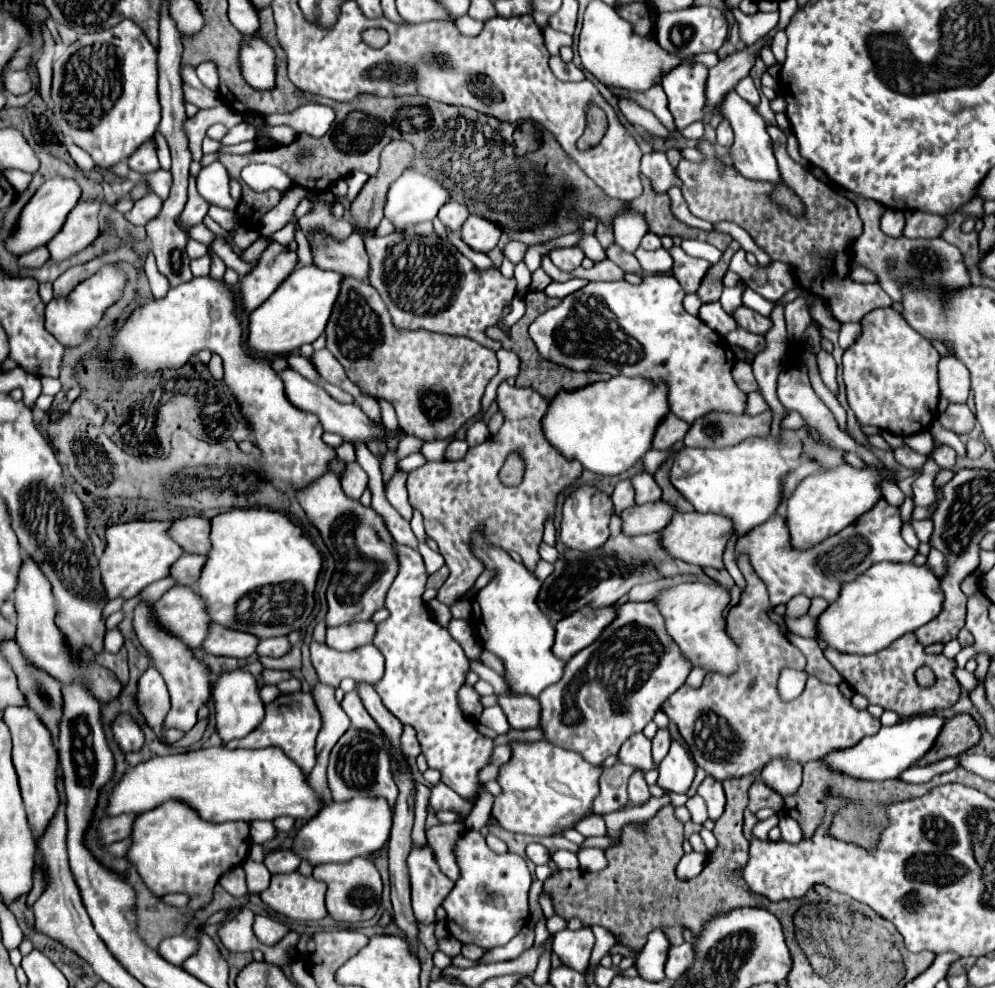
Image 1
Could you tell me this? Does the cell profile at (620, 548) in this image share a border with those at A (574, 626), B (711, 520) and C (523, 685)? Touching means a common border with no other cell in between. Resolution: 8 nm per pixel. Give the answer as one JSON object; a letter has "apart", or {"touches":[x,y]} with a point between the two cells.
{"A":{"touches":[584,606]},"B":{"touches":[674,556]},"C":{"touches":[540,608]}}

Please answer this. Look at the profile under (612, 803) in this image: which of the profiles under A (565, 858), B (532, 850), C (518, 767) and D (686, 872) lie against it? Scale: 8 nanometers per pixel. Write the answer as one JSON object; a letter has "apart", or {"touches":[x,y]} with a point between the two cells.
{"A":"apart","B":"apart","C":{"touches":[599,790]},"D":"apart"}

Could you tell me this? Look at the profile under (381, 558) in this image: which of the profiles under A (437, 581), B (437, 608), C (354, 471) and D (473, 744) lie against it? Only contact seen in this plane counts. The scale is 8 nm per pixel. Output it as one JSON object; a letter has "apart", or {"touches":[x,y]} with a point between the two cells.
{"A":"apart","B":"apart","C":{"touches":[345,493]},"D":{"touches":[396,572]}}

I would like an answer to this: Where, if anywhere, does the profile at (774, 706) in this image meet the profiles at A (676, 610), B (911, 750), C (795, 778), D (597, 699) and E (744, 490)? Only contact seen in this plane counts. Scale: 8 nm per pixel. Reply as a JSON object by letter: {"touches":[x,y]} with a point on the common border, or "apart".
{"A":{"touches":[740,654]},"B":{"touches":[853,745]},"C":{"touches":[782,757]},"D":{"touches":[671,695]},"E":{"touches":[741,574]}}

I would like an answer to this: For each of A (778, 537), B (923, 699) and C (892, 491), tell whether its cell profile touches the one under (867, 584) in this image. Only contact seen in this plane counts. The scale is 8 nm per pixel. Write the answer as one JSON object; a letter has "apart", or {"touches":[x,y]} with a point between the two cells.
{"A":{"touches":[865,571]},"B":{"touches":[872,652]},"C":"apart"}

